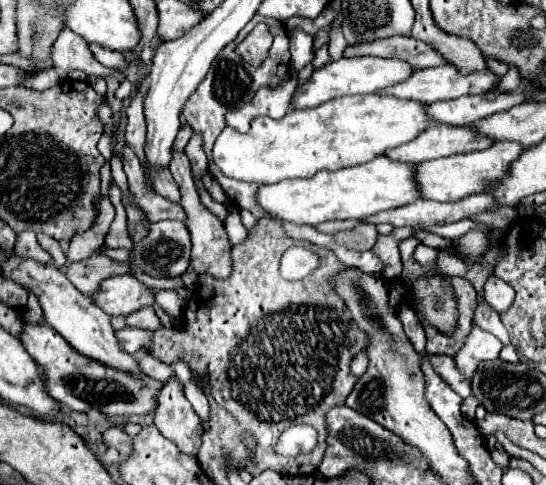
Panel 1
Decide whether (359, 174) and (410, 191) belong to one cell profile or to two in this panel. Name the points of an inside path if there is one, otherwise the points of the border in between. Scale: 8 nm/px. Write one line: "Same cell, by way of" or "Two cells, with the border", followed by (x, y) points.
Same cell, by way of (384, 187)

